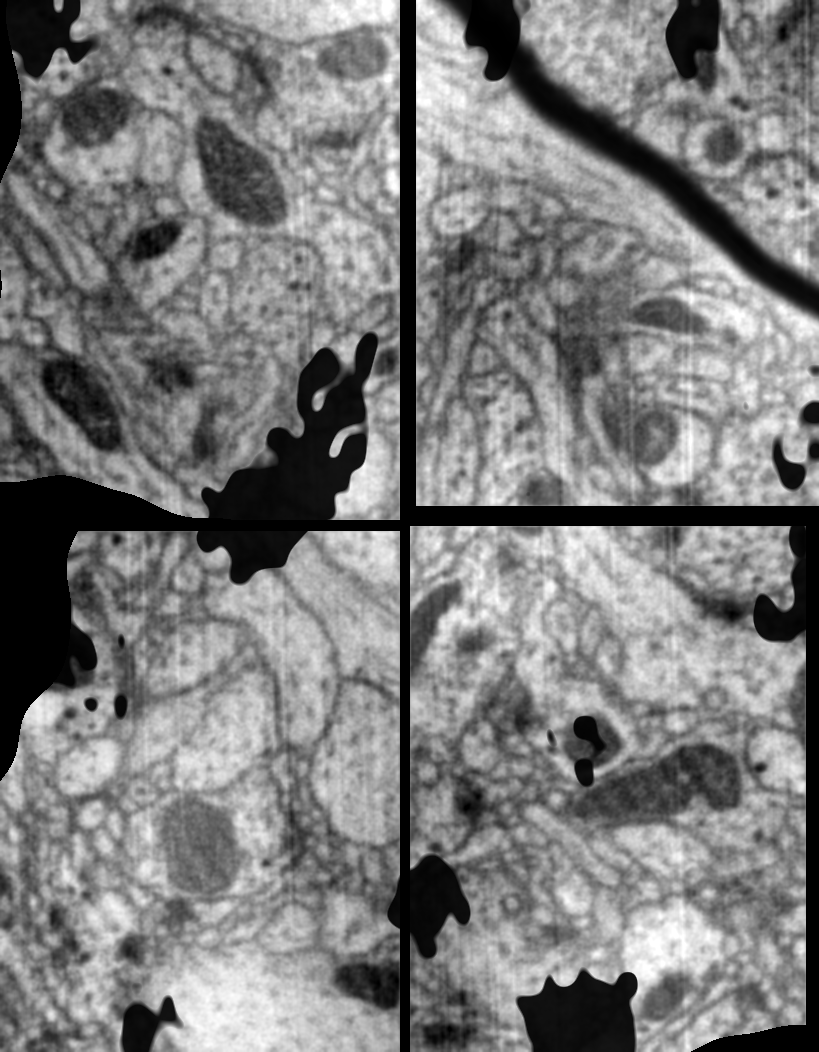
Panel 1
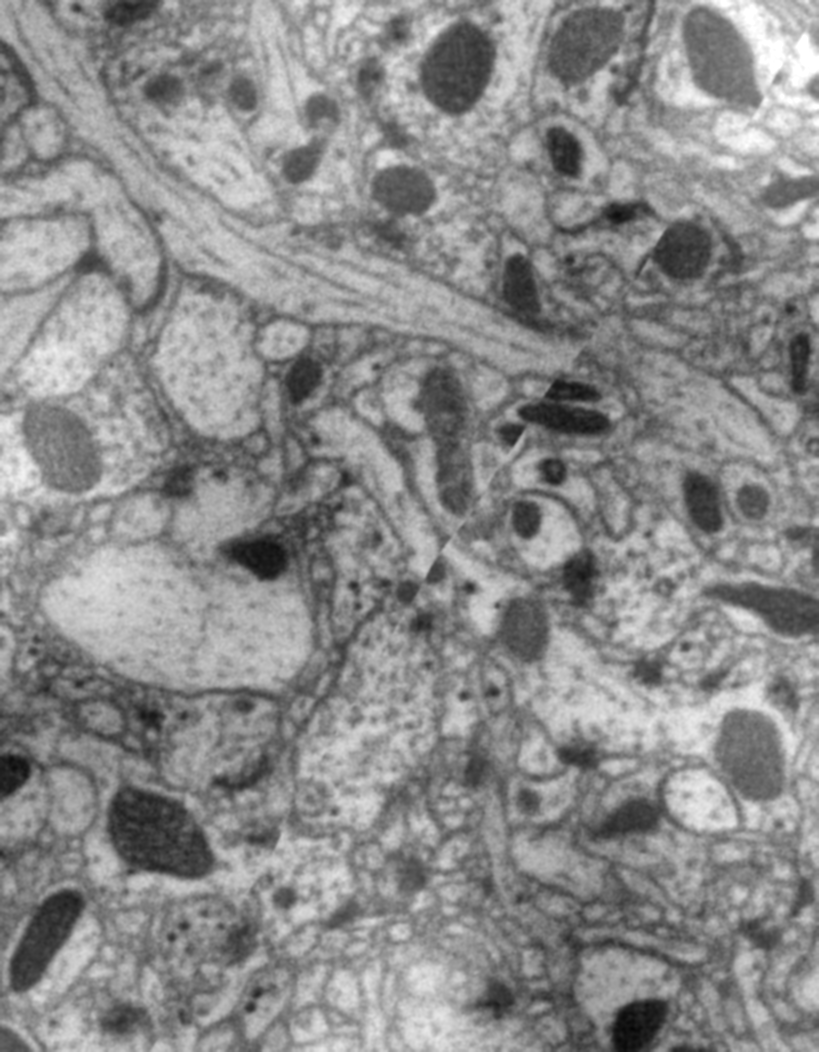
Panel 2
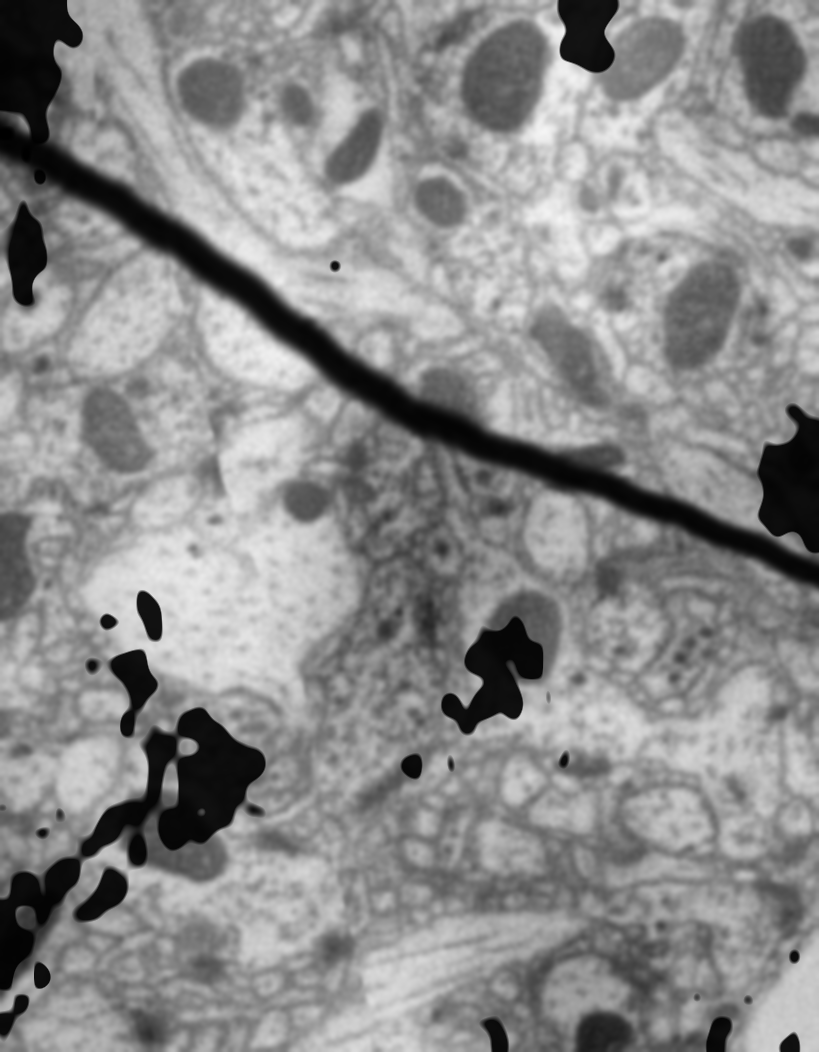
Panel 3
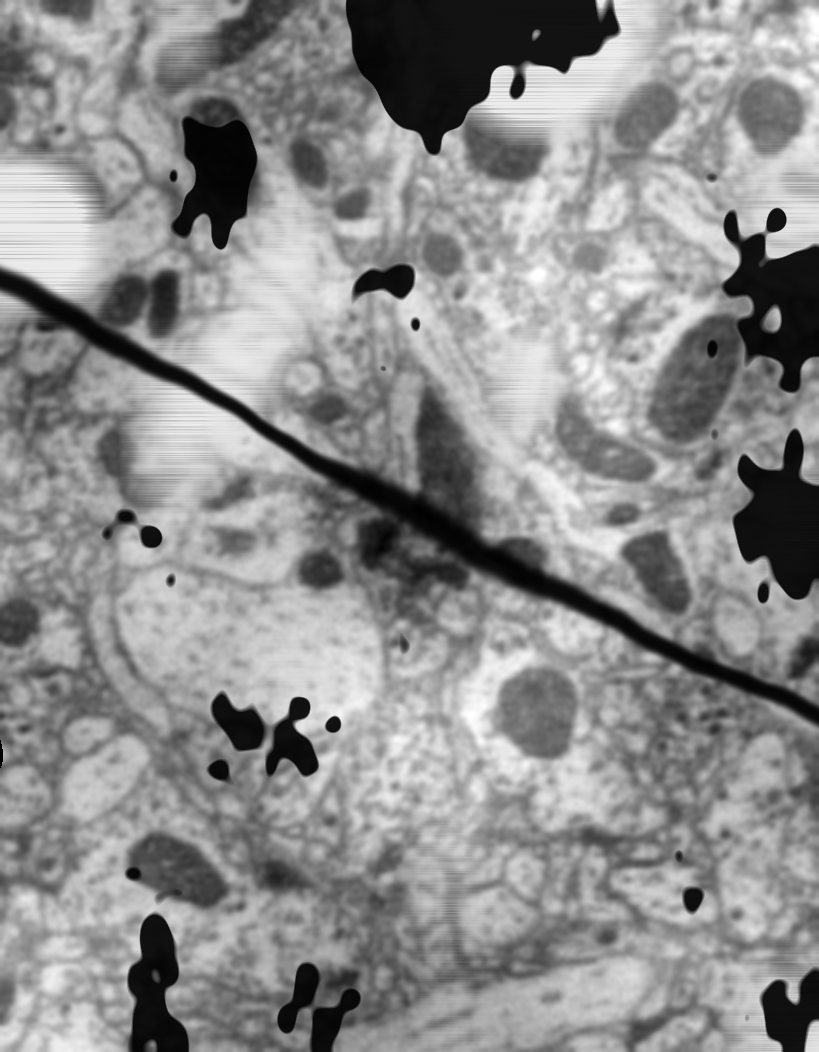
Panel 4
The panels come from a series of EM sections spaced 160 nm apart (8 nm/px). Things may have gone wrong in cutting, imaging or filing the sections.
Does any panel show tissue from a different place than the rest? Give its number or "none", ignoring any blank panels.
none

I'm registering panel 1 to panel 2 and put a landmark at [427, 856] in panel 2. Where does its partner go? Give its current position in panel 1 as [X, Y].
[484, 794]

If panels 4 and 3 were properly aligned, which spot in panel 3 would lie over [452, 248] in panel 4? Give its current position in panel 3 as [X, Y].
[447, 196]

